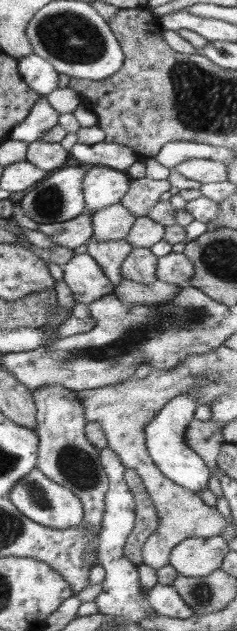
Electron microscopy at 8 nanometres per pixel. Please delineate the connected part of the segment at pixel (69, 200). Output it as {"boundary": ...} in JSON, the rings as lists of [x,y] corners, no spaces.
{"boundary":[[[68,166],[58,168],[52,173],[48,173],[45,179],[37,182],[19,202],[23,211],[35,223],[55,223],[69,221],[81,215],[86,209],[84,206],[84,191],[82,181],[86,172],[86,167]]]}

